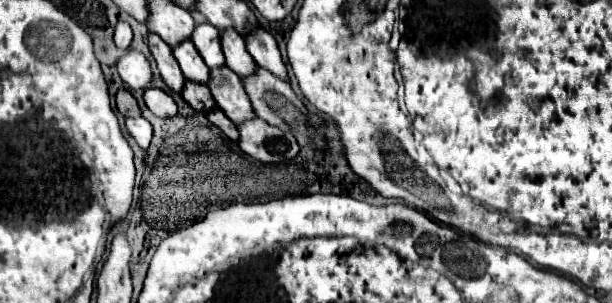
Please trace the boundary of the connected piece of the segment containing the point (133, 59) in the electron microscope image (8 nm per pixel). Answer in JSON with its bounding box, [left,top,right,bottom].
[116,49,152,89]

